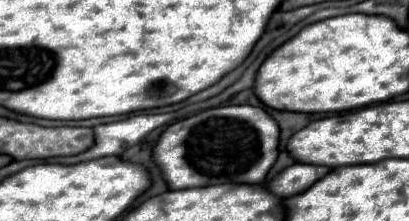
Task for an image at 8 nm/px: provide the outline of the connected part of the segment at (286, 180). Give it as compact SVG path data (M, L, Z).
M294 163L286 167L282 173L278 173L272 181L264 183L264 187L274 193L276 197L292 197L296 193L306 191L314 181L322 179L330 167L318 167L318 165L304 165L304 163Z

